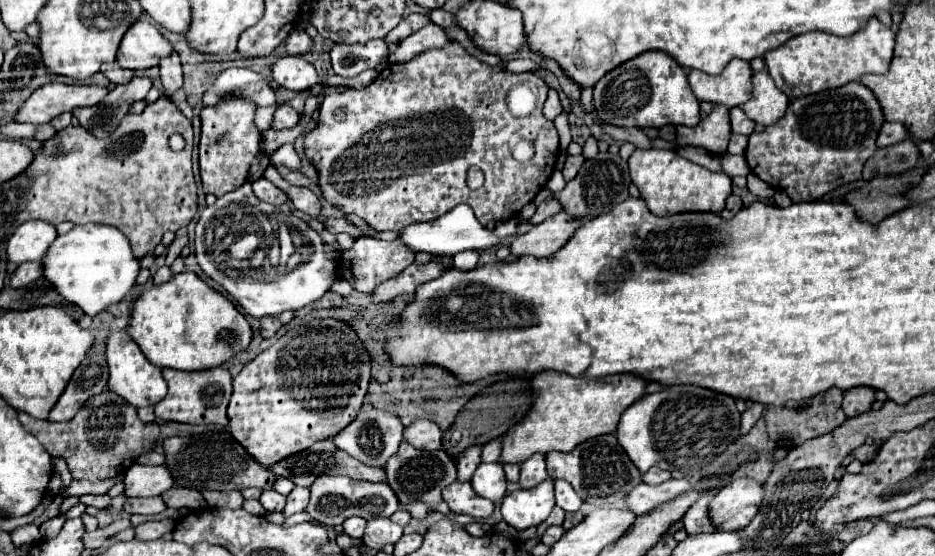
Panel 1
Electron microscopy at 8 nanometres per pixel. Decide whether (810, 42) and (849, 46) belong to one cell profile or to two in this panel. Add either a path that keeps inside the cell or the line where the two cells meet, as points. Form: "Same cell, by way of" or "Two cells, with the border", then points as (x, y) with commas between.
Same cell, by way of (808, 46), (831, 53)

